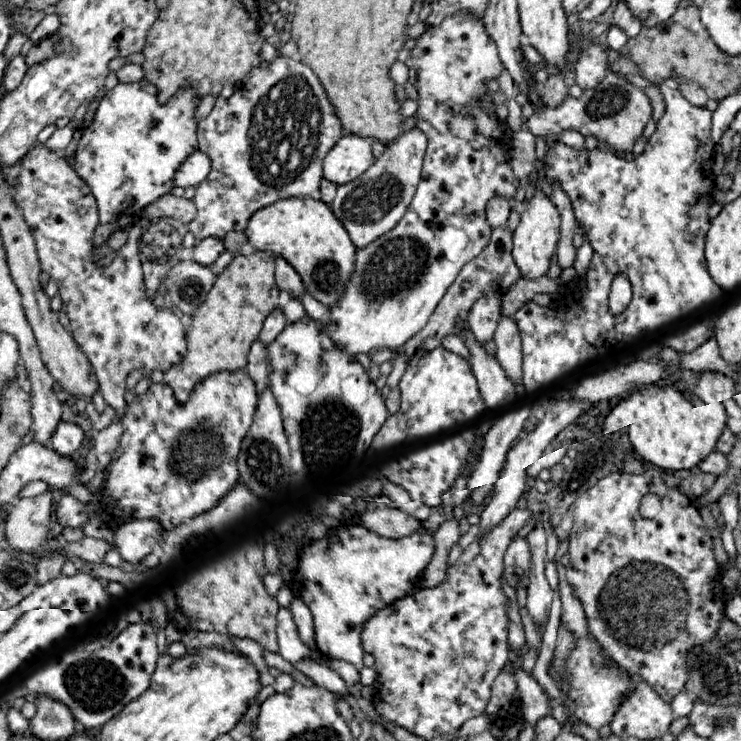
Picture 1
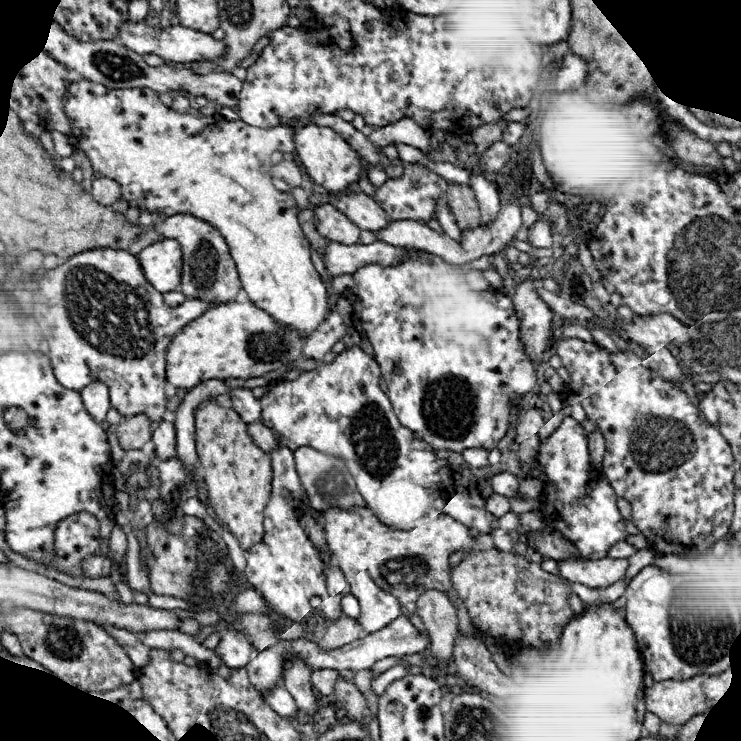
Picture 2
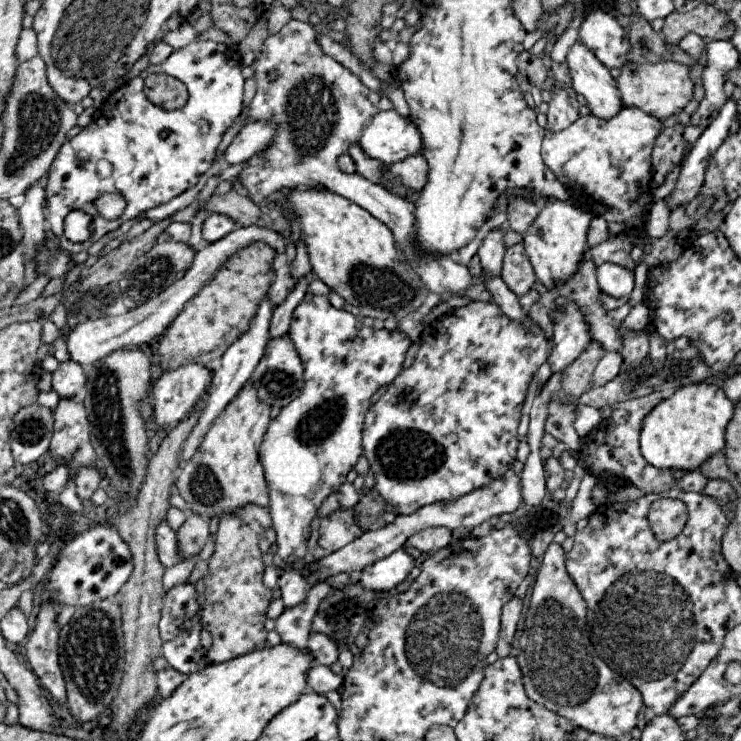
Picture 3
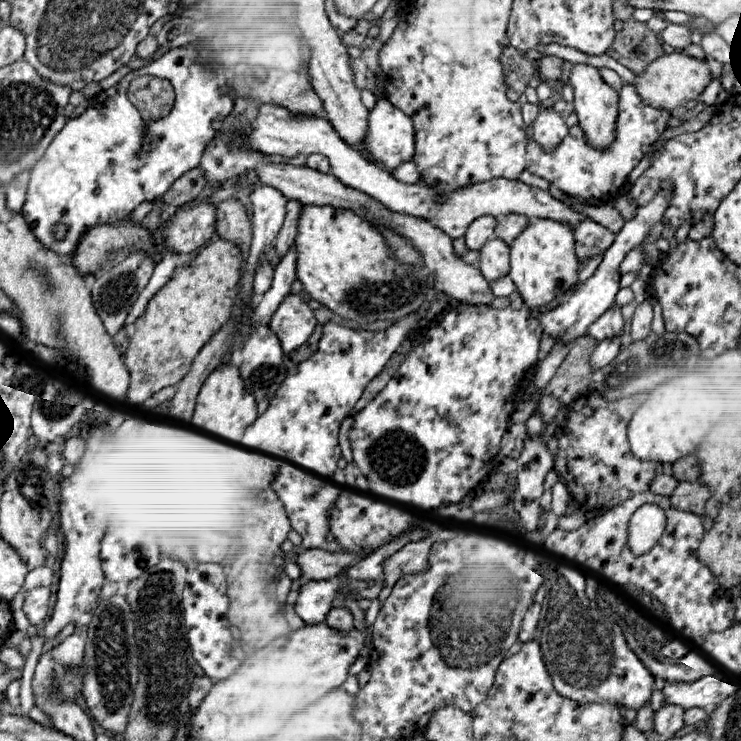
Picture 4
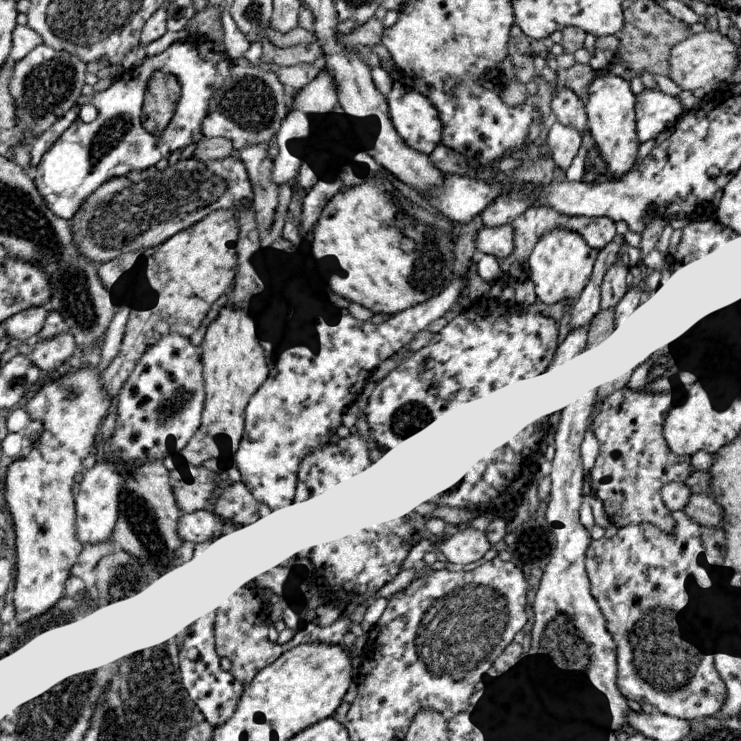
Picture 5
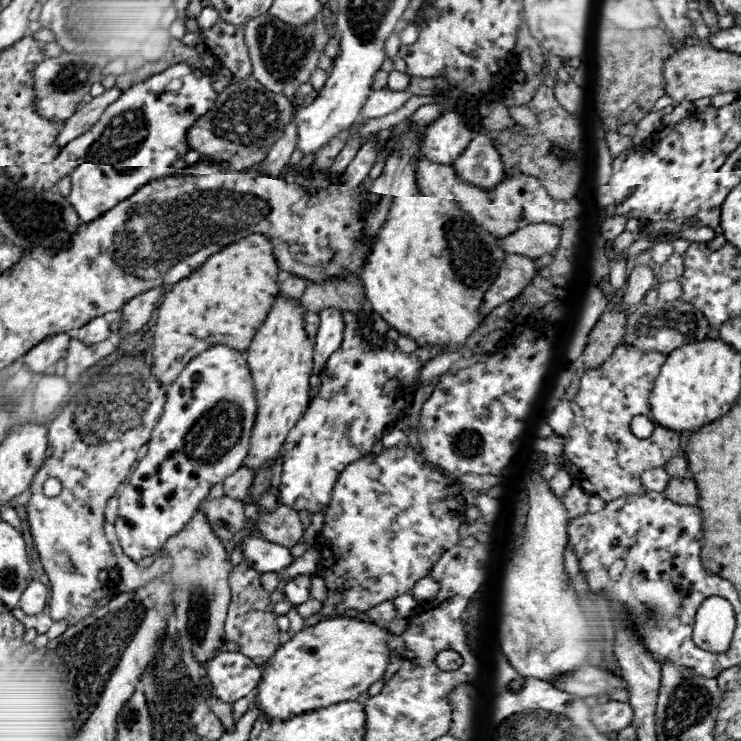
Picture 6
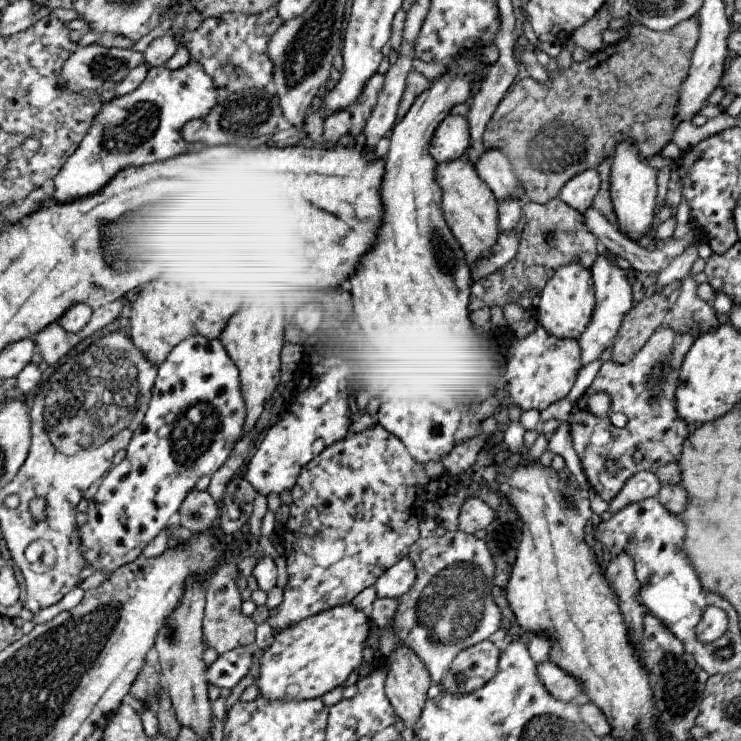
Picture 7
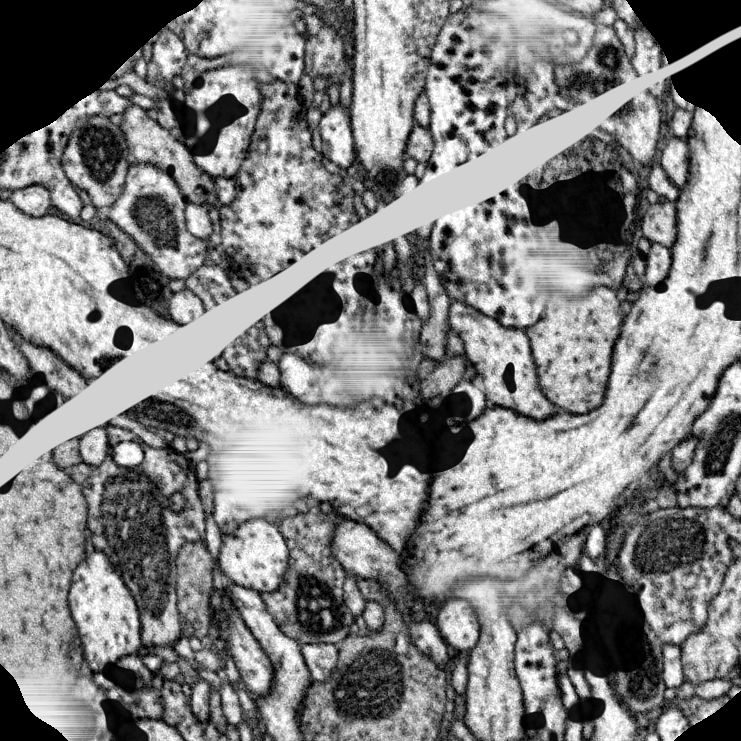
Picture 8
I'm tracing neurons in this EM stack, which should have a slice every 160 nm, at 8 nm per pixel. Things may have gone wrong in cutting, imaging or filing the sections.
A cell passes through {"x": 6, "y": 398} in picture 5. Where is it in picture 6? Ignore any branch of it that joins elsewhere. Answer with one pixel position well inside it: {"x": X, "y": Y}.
{"x": 49, "y": 390}

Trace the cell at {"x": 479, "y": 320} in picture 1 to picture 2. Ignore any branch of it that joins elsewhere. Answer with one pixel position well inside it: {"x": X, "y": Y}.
{"x": 333, "y": 227}

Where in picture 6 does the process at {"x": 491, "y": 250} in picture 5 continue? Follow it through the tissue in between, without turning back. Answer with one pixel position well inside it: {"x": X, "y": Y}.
{"x": 534, "y": 241}

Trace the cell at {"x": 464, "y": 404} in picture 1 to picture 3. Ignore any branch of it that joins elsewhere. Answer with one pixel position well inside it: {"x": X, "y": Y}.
{"x": 448, "y": 425}

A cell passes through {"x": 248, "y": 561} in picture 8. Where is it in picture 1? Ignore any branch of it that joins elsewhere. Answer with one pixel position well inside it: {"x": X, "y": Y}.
{"x": 533, "y": 242}

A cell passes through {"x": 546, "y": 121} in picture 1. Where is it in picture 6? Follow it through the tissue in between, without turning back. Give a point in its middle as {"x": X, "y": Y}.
{"x": 692, "y": 73}

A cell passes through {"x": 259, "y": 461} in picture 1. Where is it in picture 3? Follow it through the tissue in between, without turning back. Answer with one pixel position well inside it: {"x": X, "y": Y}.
{"x": 278, "y": 378}

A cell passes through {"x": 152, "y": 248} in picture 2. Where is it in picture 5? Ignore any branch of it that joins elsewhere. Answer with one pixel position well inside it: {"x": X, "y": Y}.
{"x": 414, "y": 117}

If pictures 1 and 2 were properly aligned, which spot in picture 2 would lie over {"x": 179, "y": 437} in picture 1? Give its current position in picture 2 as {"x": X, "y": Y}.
{"x": 292, "y": 563}

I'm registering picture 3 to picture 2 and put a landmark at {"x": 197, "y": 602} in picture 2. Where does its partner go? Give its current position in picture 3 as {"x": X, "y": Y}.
{"x": 95, "y": 340}

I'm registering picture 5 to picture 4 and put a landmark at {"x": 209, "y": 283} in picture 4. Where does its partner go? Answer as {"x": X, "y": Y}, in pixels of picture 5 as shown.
{"x": 215, "y": 251}

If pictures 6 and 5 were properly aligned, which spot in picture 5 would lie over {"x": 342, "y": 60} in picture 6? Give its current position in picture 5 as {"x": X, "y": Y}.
{"x": 333, "y": 39}

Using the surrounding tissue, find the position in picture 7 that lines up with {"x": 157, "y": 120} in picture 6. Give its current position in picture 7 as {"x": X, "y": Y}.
{"x": 163, "y": 119}

